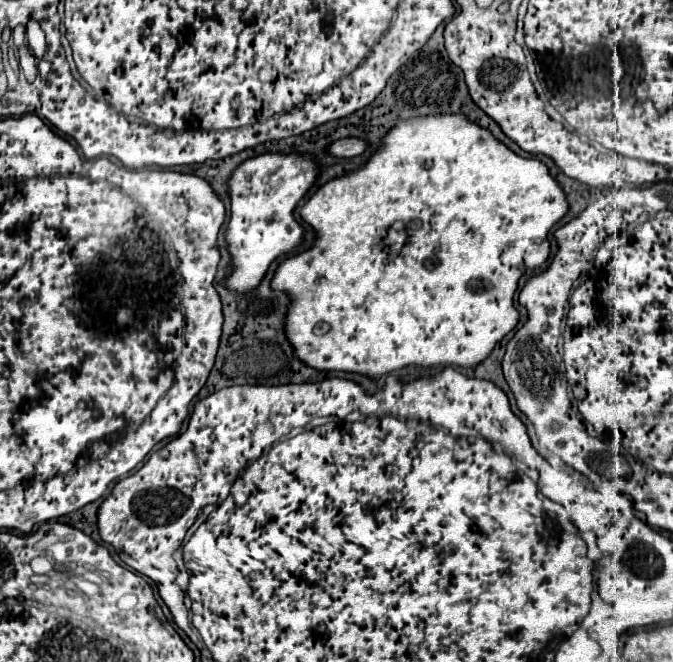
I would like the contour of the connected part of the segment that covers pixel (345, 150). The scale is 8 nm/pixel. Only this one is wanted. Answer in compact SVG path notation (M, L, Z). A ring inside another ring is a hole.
M342 138L342 140L330 142L326 150L328 150L328 154L338 156L338 158L352 158L366 150L366 142L360 138Z

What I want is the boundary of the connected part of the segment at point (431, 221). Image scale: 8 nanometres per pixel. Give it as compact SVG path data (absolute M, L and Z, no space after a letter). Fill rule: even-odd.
M428 114L428 116L416 116L410 120L398 122L394 128L386 132L382 138L380 148L368 158L368 162L358 168L352 174L334 178L326 184L322 184L312 198L302 206L300 214L306 224L312 226L316 232L314 244L280 262L274 278L270 282L272 290L284 292L288 298L288 312L284 318L284 332L286 338L294 350L294 356L304 362L306 366L314 370L340 370L340 372L356 372L362 376L368 376L372 380L378 380L384 374L390 374L394 370L402 370L406 366L418 366L418 368L436 368L436 366L462 366L462 368L476 368L480 362L484 362L494 346L516 328L518 324L518 310L514 306L514 292L520 276L526 274L526 270L540 268L548 256L550 256L550 240L548 232L550 228L564 218L568 212L568 200L564 190L560 190L560 184L550 174L548 166L540 162L538 158L522 158L514 154L508 146L498 142L490 130L468 122L464 114ZM402 220L408 228L408 242L402 248L402 254L396 258L390 258L386 250L378 248L378 242L386 236L392 222ZM328 322L332 328L328 334L314 334L316 324Z

